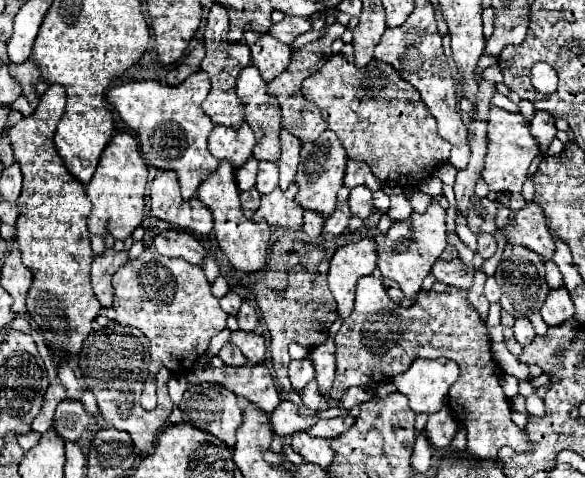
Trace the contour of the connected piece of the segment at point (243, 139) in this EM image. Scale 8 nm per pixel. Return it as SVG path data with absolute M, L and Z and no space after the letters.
M247 124L241 128L215 126L209 136L209 150L217 160L227 160L237 170L251 158L255 146L255 136Z

